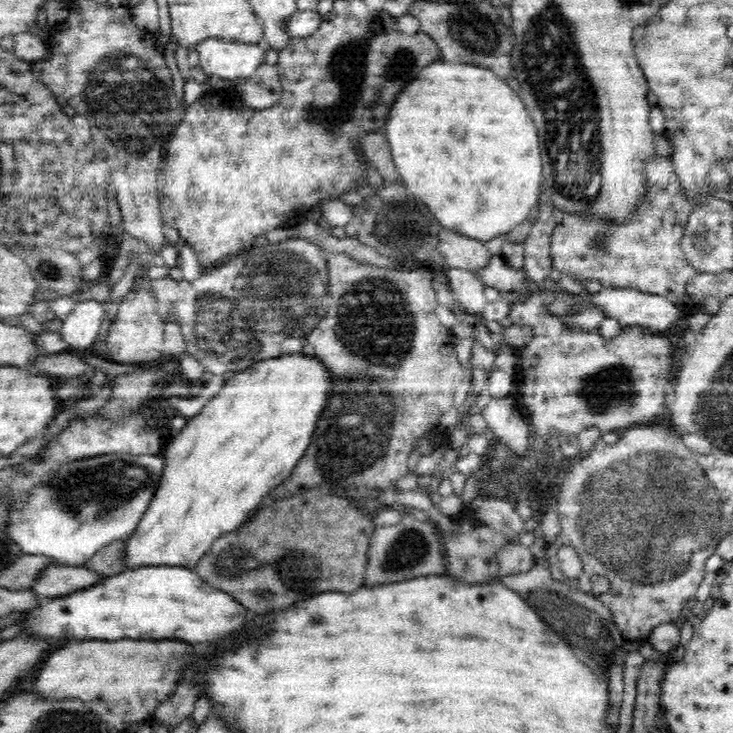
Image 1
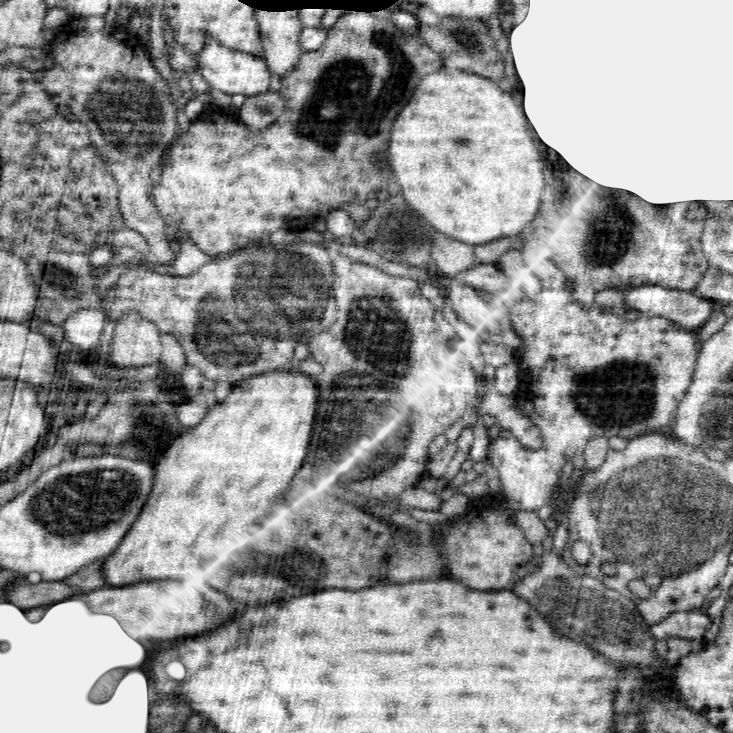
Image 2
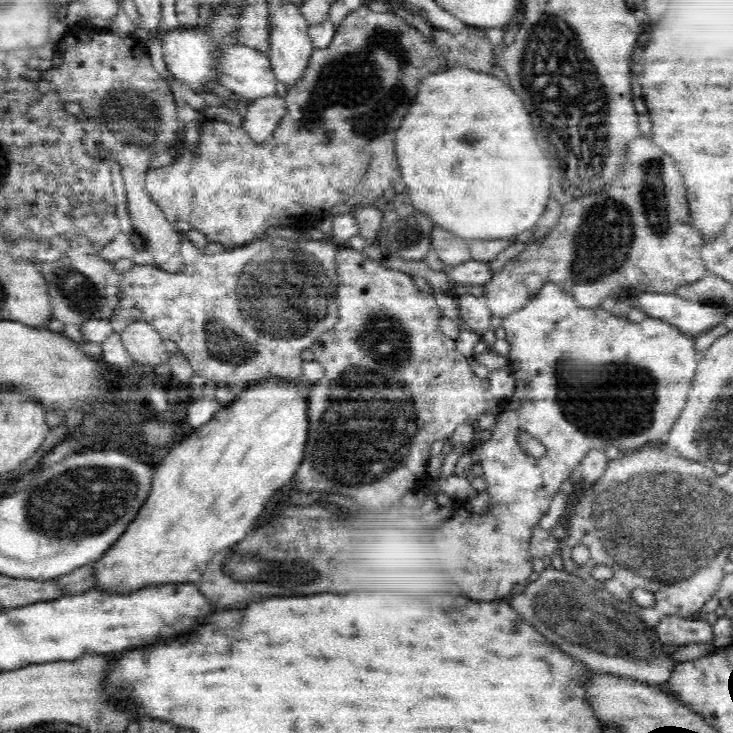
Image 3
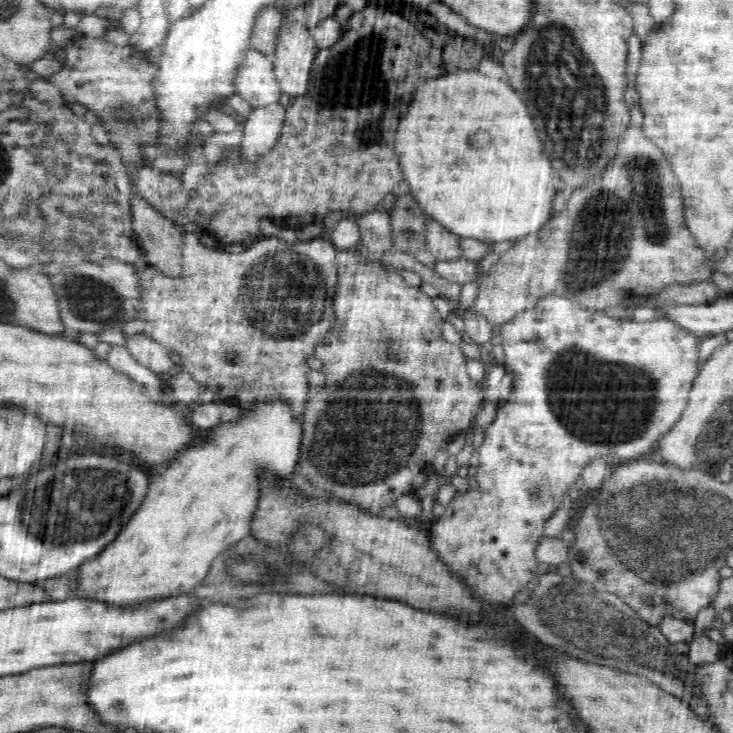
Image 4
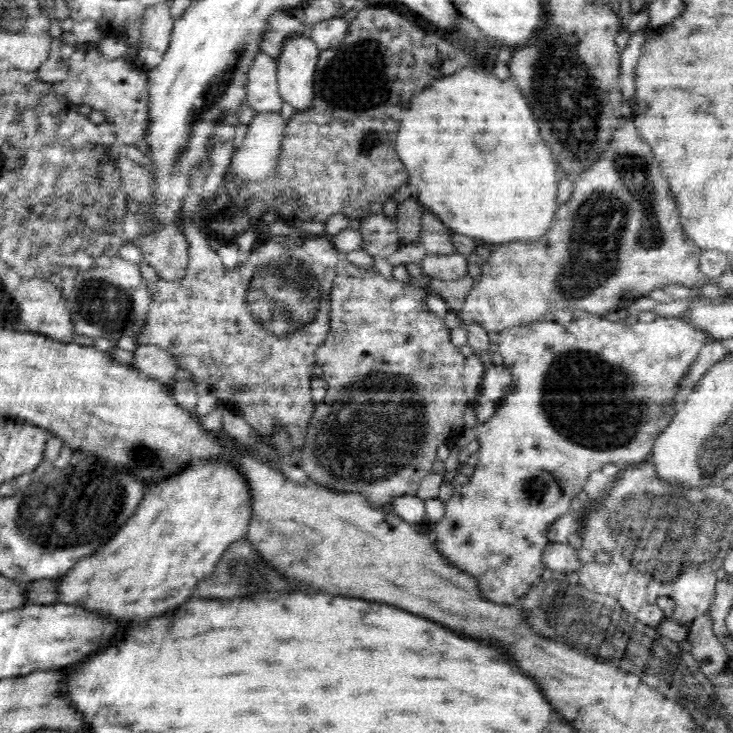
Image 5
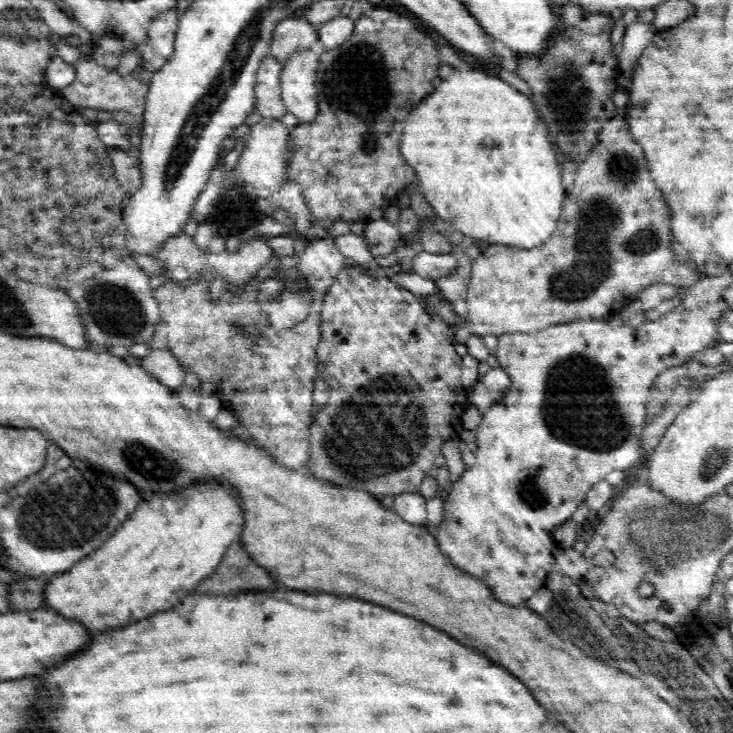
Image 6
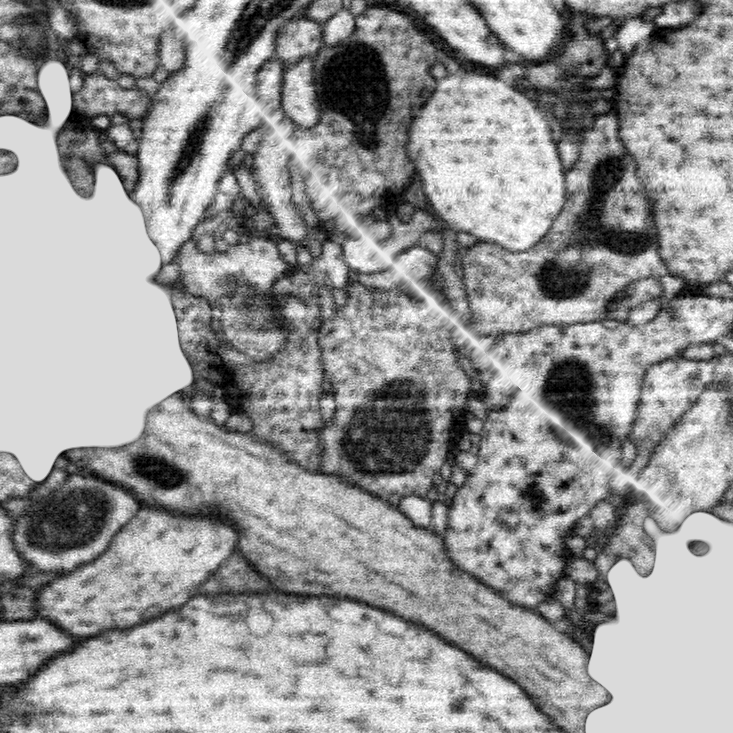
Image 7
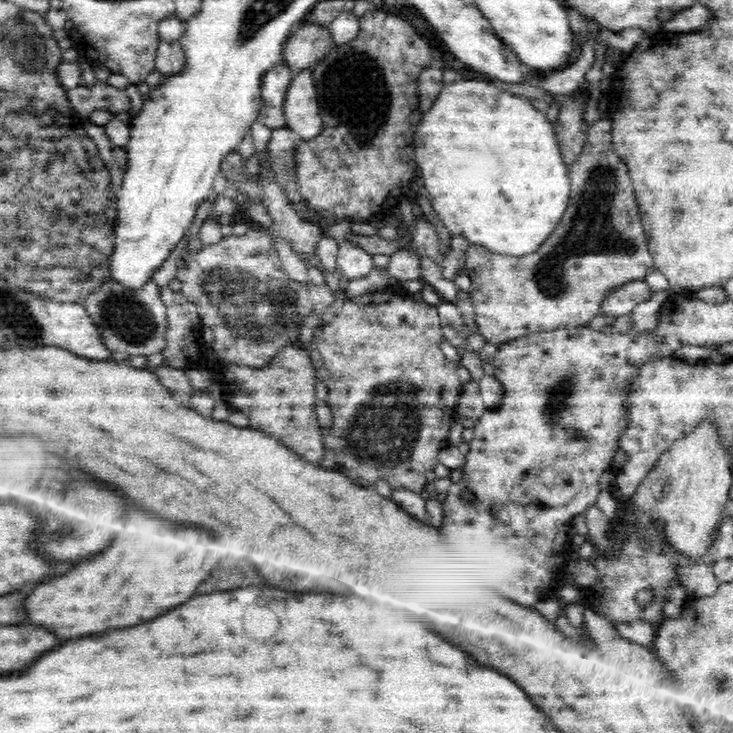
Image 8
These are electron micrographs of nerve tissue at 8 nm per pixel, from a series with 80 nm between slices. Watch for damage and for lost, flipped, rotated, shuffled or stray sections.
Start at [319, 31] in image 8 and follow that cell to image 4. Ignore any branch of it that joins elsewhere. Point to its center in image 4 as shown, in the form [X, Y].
[263, 37]

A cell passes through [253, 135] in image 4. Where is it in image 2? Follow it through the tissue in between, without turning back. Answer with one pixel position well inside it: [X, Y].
[262, 110]

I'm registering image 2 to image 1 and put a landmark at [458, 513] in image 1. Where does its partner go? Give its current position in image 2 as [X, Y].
[468, 514]

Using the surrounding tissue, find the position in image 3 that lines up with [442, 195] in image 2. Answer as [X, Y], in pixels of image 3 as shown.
[445, 192]

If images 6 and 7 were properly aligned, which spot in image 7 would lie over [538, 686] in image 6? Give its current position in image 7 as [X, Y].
[542, 690]

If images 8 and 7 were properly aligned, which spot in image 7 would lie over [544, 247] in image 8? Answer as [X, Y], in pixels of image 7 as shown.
[545, 244]

